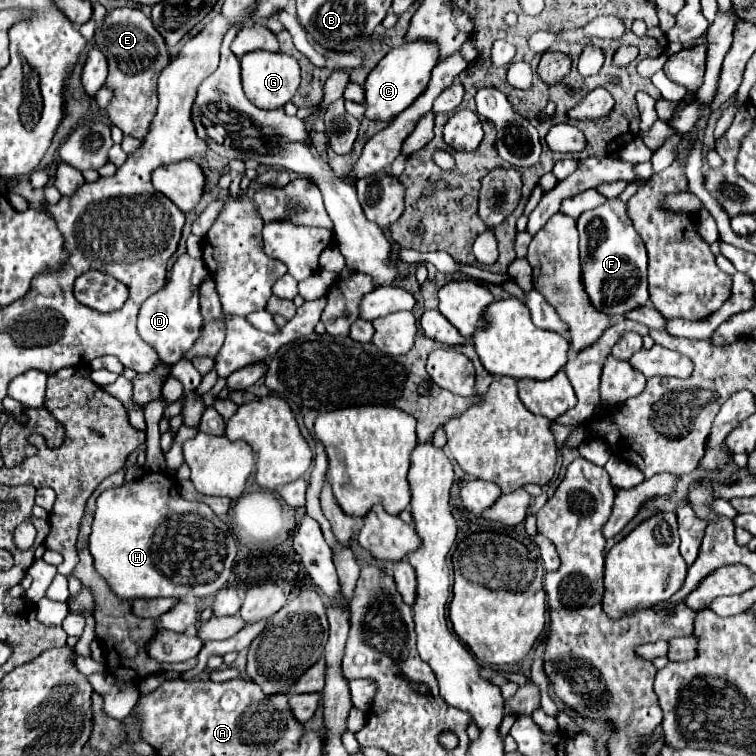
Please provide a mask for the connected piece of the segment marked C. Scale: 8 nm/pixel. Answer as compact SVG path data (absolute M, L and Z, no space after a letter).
M405 43L389 51L383 61L369 73L365 81L365 117L371 121L389 123L401 111L405 111L427 87L431 69L437 65L437 51L431 43Z

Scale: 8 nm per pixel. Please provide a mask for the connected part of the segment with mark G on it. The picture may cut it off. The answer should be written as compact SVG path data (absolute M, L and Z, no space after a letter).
M251 51L241 57L241 81L247 99L263 109L279 109L295 95L299 87L299 65L291 55L271 51Z

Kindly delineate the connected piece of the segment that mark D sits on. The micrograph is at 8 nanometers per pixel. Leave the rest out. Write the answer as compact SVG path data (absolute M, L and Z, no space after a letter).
M187 253L179 255L171 269L171 279L163 291L151 295L143 307L139 309L139 335L159 353L159 359L167 365L175 365L187 349L199 337L199 329L203 325L203 317L199 311L199 297L197 287L207 275L207 267L203 267L201 259L193 259Z

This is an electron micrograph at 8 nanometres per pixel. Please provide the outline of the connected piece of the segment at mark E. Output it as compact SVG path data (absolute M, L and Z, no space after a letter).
M131 7L109 11L103 25L95 31L93 41L109 61L109 77L105 81L105 87L113 91L113 99L107 105L109 121L125 135L141 141L157 109L157 77L167 63L171 63L169 47L155 31L151 19L143 11Z

